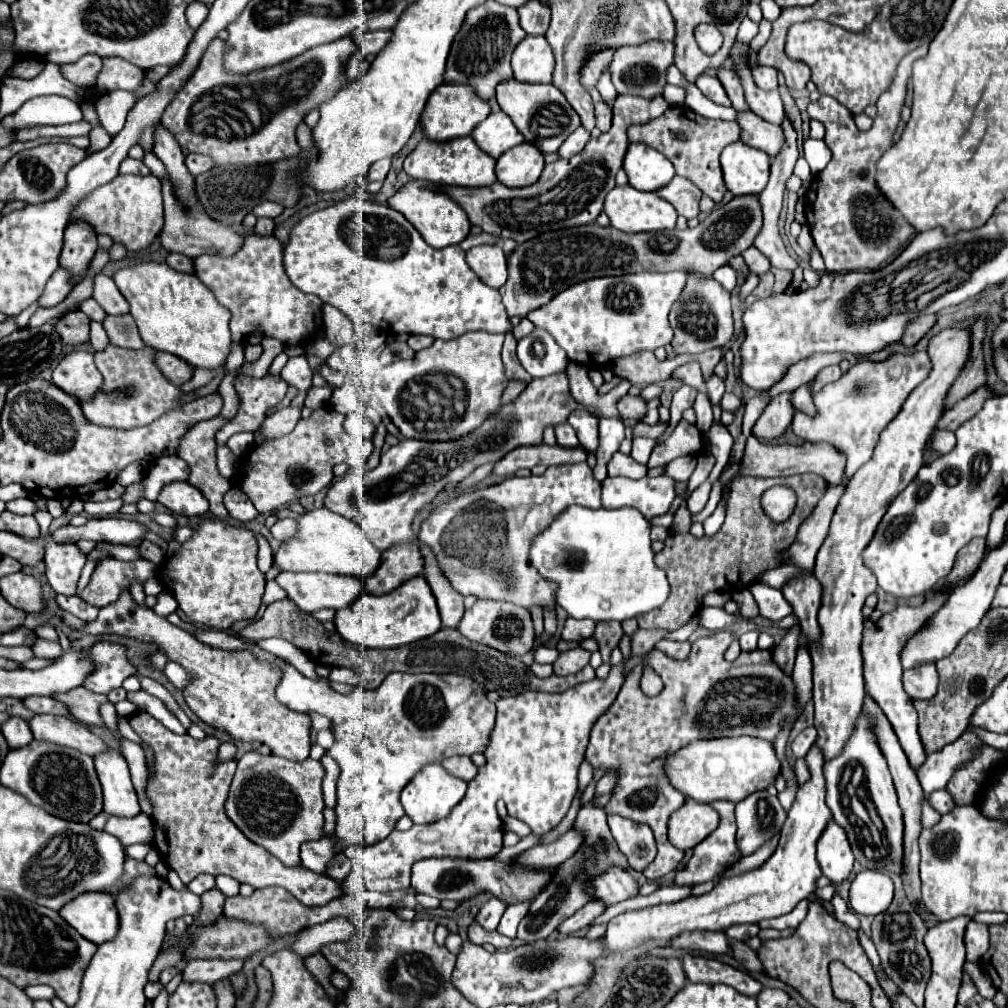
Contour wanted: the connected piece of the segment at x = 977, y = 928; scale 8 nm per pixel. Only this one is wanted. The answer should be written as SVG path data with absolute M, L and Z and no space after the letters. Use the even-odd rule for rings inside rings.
M970 921L966 925L966 933L964 933L964 947L968 953L966 961L978 961L988 949L988 939L990 939L988 925Z

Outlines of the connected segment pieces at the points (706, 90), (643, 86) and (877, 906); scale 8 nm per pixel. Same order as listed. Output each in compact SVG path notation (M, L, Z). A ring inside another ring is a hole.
M704 73L702 77L698 77L696 87L698 87L710 101L714 101L714 103L718 103L718 105L724 105L724 107L730 107L730 99L728 99L728 95L726 95L726 91L724 91L724 87L722 87L722 83L720 83L718 77Z
M648 41L638 47L620 47L614 51L614 59L610 65L612 85L620 95L640 95L652 99L664 91L666 85L666 69L674 63L674 43L664 41Z
M862 871L850 885L850 907L858 915L878 915L888 909L894 895L892 879L882 871Z

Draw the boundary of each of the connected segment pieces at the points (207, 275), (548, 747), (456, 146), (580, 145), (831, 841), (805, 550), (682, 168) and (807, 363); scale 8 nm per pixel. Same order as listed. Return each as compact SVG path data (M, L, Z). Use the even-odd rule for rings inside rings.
M248 235L242 249L232 255L232 257L216 257L216 255L200 255L198 259L194 259L196 265L196 275L198 279L212 289L212 293L216 295L216 299L230 309L232 313L232 321L230 321L230 331L232 331L232 341L246 341L250 331L254 329L262 329L264 335L280 339L282 343L298 343L298 345L306 345L312 337L316 337L322 329L322 301L316 295L308 295L298 291L286 271L284 271L284 263L282 263L282 253L284 247L276 237L258 237L258 235Z
M620 663L620 665L614 665L612 669L610 669L610 675L608 675L608 679L592 679L592 681L586 681L586 683L580 683L580 685L576 685L576 687L572 687L572 689L568 689L568 691L564 691L564 693L558 693L558 695L552 695L552 693L538 693L538 691L524 691L524 693L520 693L518 697L514 695L514 697L506 697L506 699L498 699L496 701L496 709L498 709L498 713L496 713L496 725L494 725L494 729L492 729L492 741L490 741L490 745L488 745L488 749L486 749L486 765L484 767L480 767L478 769L478 775L468 783L468 791L466 791L466 795L464 795L464 799L462 799L462 803L458 803L458 807L454 807L454 811L450 811L450 815L446 817L446 819L440 819L438 823L428 823L428 825L412 825L408 831L392 831L386 839L382 839L382 841L378 841L378 843L374 843L374 845L366 845L366 847L362 847L362 853L360 853L360 857L358 857L358 863L362 865L362 879L364 879L364 887L366 889L370 889L370 891L378 891L378 893L388 893L388 891L398 891L398 889L406 889L406 887L410 887L410 869L412 869L412 865L416 863L416 861L420 861L420 859L430 859L430 857L452 857L452 859L492 859L492 857L496 857L498 853L500 853L500 849L503 847L503 823L501 818L498 815L496 803L498 799L504 799L506 801L506 807L508 807L508 813L512 815L512 817L516 817L516 819L520 819L520 821L524 821L526 825L530 825L532 827L532 833L538 833L538 835L544 835L544 833L548 833L548 831L552 831L564 817L566 817L566 813L568 813L568 809L570 809L570 803L572 803L572 799L574 799L574 795L576 795L576 791L578 791L578 767L580 767L580 763L582 763L582 759L584 759L584 751L586 751L586 747L588 747L588 739L590 739L590 731L592 731L592 725L594 725L594 721L614 703L614 699L616 699L616 695L618 695L618 691L620 691L620 687L622 687L622 683L624 683L624 673L622 673L622 665L624 663Z
M458 137L454 141L430 141L422 139L416 149L404 159L404 171L412 179L426 179L430 183L460 185L460 187L486 187L496 181L496 161L486 155L472 137Z
M578 127L578 129L576 129L572 135L568 135L568 139L562 143L562 147L558 149L558 157L570 159L570 157L578 155L578 153L584 149L584 145L588 143L588 139L590 139L590 133L588 133L586 129Z
M830 821L826 825L826 831L822 831L822 839L818 839L818 863L822 867L822 873L838 885L844 881L854 863L854 855L850 849L850 843L846 839L846 833L838 823Z
M836 485L836 487L830 487L826 491L826 495L820 499L820 503L812 511L812 515L806 519L806 523L798 531L798 537L796 537L794 547L790 547L784 553L786 555L784 557L784 563L790 563L792 561L798 567L814 569L816 553L818 553L822 541L828 535L830 519L834 515L834 509L836 509L840 497L842 497L842 487L844 485Z
M670 107L654 121L648 121L644 125L632 125L628 129L628 139L634 143L646 143L666 155L666 159L674 165L676 175L690 179L714 203L720 203L724 193L728 191L722 181L718 159L726 145L740 139L740 127L736 121L714 121L696 115L688 107Z
M816 353L816 355L808 357L808 359L798 361L794 367L790 367L788 375L770 389L770 401L782 391L798 389L800 385L808 383L820 369L824 369L828 365L834 365L834 363L840 363L840 355L838 353Z

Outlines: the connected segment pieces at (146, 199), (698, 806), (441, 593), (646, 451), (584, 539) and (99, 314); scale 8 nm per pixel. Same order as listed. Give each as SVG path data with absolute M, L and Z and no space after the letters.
M116 175L110 183L98 187L86 199L82 199L72 209L70 221L88 223L96 235L110 235L112 241L124 245L126 251L136 253L148 249L164 227L160 181L154 175Z
M688 799L668 821L668 839L674 847L688 851L704 841L716 827L720 819L714 807L708 803L698 803Z
M418 543L420 551L426 559L424 565L424 577L428 581L428 585L432 587L432 593L438 601L438 611L440 611L440 619L442 619L442 627L458 627L462 615L464 615L464 597L460 593L456 593L450 583L446 581L446 577L440 573L432 551L424 545Z
M634 437L632 439L632 457L638 463L648 463L648 457L652 453L652 449L658 445L658 439L650 439L650 437Z
M572 505L534 539L530 549L530 561L544 579L558 583L558 605L566 609L568 615L574 619L624 621L658 609L670 595L668 577L654 563L654 551L650 549L650 523L642 517L640 511L632 507L592 511Z
M88 299L88 303L82 303L80 305L80 309L92 319L92 321L98 321L98 323L102 323L104 319L106 319L106 313L104 313L104 309L94 301L94 299Z

